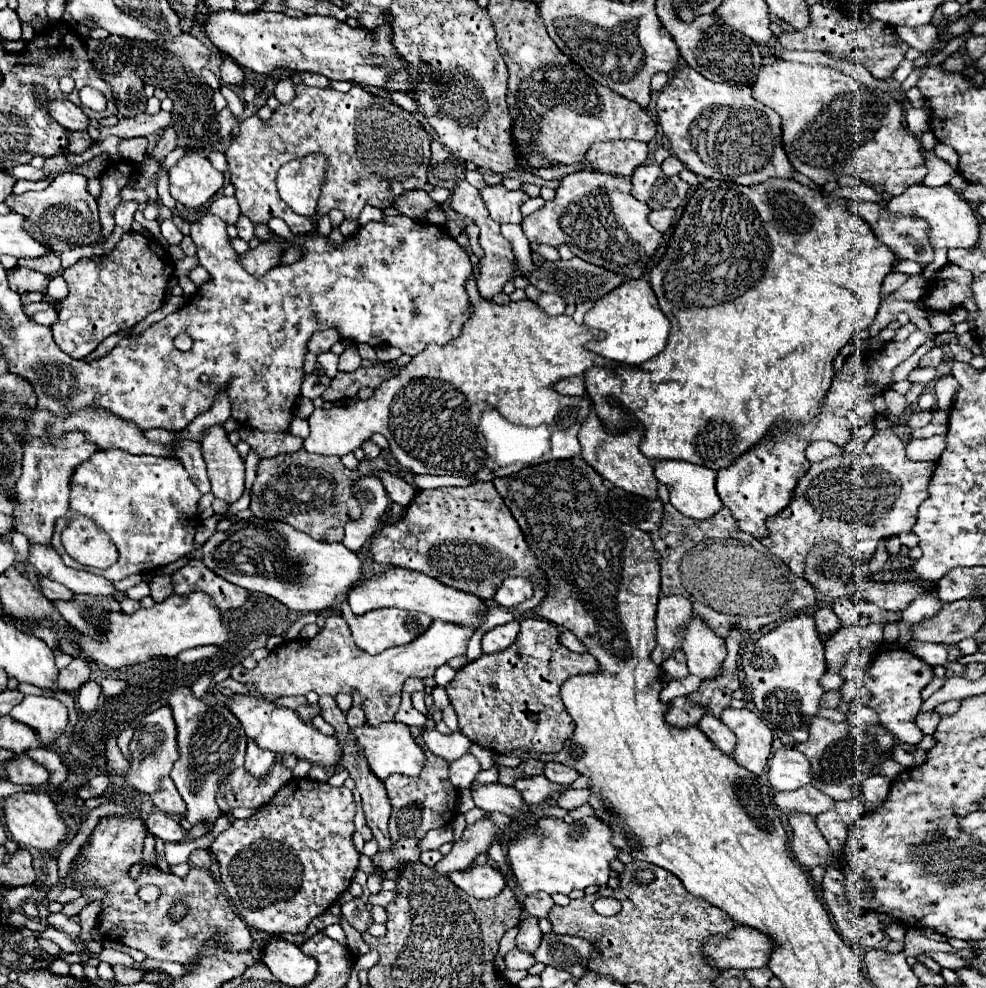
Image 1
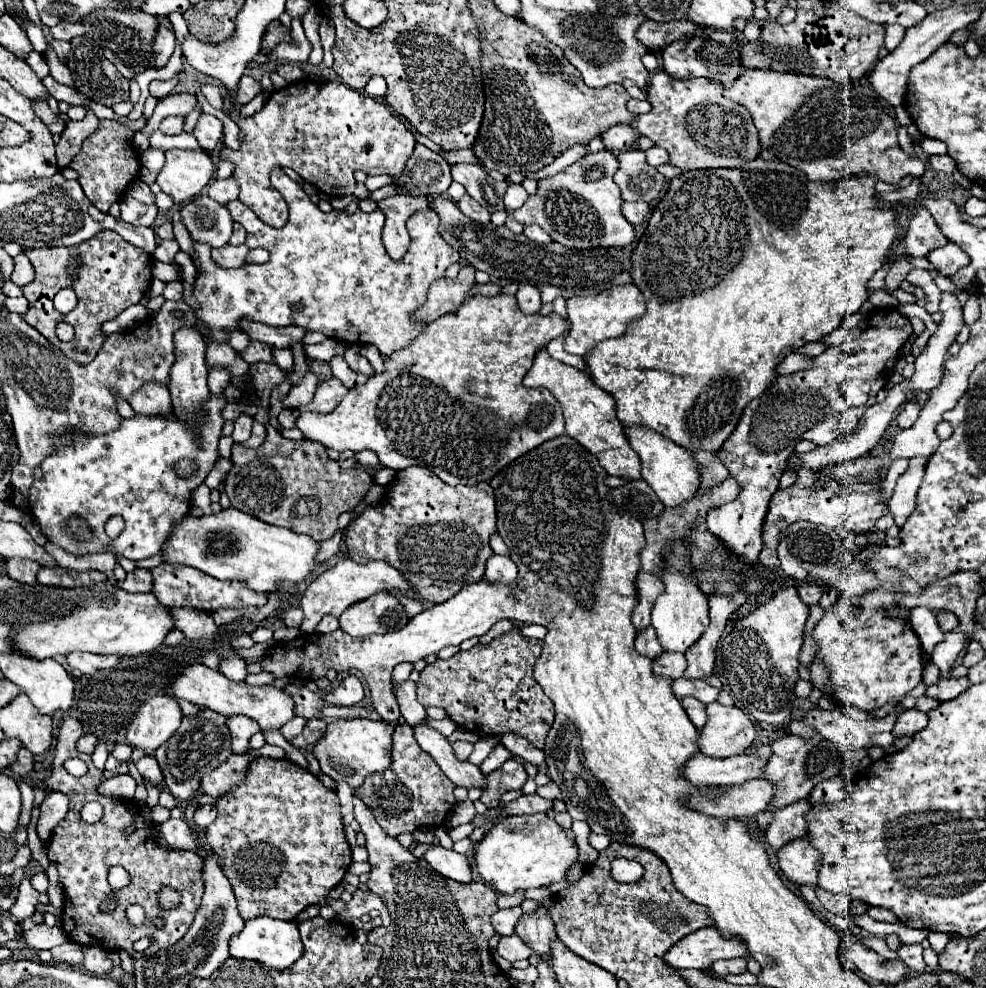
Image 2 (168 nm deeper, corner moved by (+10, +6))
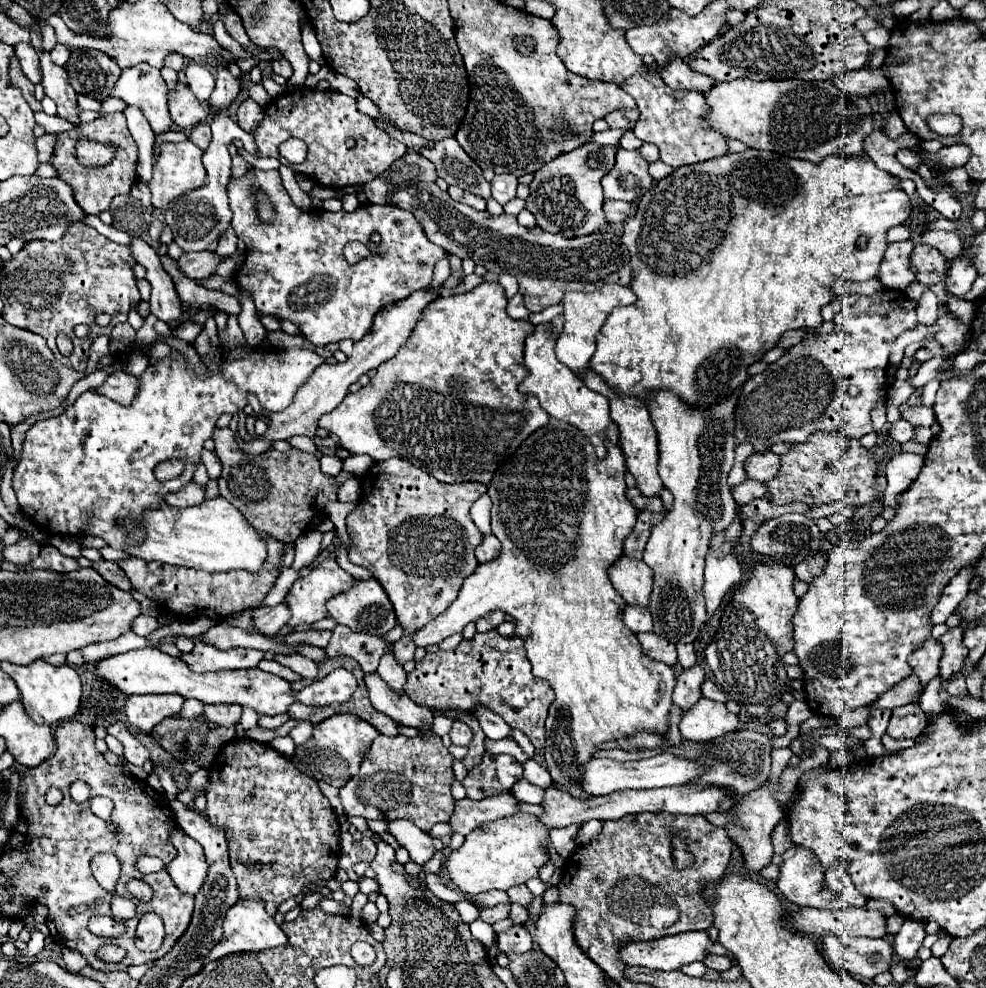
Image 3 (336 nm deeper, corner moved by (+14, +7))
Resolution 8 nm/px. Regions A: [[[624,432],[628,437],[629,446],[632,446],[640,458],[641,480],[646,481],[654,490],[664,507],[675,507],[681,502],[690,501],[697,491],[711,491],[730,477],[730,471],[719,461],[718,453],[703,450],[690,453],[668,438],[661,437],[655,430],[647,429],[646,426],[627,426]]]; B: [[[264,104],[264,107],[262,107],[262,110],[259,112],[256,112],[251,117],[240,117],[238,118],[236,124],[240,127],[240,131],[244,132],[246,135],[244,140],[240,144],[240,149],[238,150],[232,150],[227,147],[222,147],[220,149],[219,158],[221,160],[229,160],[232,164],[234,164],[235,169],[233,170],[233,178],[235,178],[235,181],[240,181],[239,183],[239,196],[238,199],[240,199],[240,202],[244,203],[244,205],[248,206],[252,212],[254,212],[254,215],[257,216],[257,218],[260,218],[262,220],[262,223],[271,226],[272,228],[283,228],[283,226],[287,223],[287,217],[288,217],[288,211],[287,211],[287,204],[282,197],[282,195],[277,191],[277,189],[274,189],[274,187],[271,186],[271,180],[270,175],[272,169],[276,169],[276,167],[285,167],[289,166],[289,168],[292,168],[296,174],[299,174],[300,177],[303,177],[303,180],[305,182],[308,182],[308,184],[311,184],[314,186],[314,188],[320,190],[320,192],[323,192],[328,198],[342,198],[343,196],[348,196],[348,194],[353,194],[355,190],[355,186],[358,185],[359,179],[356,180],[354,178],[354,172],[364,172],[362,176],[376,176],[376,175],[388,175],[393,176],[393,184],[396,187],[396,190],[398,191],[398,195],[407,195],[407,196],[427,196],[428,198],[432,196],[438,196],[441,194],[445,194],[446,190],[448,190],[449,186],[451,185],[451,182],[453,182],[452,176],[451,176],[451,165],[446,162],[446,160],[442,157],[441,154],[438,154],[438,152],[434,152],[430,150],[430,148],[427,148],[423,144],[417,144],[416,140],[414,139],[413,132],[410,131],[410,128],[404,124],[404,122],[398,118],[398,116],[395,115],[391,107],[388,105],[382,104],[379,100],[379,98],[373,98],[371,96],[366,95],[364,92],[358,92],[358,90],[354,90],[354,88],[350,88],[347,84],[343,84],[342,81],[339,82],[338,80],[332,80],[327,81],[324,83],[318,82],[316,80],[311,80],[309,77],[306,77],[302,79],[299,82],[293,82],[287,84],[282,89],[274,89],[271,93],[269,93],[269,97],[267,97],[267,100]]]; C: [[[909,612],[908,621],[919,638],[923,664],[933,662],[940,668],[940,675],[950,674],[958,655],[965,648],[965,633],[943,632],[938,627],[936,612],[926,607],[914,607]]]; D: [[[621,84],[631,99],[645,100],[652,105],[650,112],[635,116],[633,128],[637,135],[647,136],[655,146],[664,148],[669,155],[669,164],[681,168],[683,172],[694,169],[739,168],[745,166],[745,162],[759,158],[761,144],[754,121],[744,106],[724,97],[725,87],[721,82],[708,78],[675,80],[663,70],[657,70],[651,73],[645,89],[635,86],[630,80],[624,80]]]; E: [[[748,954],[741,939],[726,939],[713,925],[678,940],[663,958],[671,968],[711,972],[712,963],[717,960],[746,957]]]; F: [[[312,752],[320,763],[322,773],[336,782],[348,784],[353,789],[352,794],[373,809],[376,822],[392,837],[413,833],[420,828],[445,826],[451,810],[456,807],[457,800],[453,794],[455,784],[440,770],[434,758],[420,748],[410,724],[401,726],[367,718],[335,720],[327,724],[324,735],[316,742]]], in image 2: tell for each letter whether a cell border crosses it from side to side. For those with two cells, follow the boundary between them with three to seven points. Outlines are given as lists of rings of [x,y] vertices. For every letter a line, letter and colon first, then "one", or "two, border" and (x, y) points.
A: two, border (691, 453), (691, 457), (697, 463), (699, 489)
B: two, border (416, 143), (413, 147), (413, 152), (405, 162), (404, 168), (394, 177)
C: two, border (945, 632), (942, 640), (930, 654), (931, 661)
D: one
E: one
F: two, border (395, 725), (391, 734), (389, 764), (384, 769), (367, 776), (358, 787), (353, 789)

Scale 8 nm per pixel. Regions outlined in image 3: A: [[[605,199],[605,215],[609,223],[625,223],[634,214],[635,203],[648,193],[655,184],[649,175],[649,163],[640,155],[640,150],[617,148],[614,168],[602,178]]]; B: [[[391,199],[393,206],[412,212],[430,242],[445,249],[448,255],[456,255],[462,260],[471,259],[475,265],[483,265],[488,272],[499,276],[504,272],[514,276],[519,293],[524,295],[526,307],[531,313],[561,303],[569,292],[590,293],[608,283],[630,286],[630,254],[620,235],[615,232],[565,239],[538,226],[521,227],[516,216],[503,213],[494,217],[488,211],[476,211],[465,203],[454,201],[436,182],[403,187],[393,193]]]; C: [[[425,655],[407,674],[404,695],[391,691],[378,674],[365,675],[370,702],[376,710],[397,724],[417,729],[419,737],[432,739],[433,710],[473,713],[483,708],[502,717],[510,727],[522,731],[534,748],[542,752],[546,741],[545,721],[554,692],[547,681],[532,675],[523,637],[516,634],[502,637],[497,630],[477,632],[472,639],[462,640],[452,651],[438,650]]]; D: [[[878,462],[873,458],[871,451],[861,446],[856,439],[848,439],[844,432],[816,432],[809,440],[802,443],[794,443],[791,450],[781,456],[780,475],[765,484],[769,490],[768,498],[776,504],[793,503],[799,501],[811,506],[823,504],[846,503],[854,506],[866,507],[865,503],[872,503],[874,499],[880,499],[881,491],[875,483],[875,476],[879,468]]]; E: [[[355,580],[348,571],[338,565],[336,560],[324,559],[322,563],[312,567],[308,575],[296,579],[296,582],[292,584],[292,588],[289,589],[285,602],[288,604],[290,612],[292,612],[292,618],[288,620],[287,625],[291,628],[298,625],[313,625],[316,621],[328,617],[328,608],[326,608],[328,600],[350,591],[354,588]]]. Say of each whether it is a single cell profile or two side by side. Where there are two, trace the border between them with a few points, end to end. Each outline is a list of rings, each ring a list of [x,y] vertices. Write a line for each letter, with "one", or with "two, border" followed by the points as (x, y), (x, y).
A: two, border (607, 199), (621, 199), (634, 203)
B: one
C: two, border (404, 694), (416, 704), (432, 710)
D: one
E: one

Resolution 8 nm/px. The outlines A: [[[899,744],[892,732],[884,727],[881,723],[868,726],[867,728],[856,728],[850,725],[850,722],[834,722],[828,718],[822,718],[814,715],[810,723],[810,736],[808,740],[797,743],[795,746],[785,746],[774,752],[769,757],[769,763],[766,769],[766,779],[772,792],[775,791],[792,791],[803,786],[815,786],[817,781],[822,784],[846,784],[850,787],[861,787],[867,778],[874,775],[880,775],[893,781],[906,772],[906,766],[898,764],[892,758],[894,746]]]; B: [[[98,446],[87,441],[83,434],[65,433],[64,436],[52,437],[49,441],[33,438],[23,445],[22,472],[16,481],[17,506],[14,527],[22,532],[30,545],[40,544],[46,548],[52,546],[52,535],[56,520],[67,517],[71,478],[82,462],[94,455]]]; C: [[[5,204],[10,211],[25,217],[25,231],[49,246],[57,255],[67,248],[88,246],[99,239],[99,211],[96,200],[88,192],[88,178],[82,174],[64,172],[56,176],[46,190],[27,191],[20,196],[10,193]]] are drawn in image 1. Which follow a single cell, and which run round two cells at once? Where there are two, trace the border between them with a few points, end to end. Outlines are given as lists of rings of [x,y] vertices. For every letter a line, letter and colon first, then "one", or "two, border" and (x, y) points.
A: two, border (793, 747), (807, 758), (812, 775), (816, 781)
B: one
C: one

